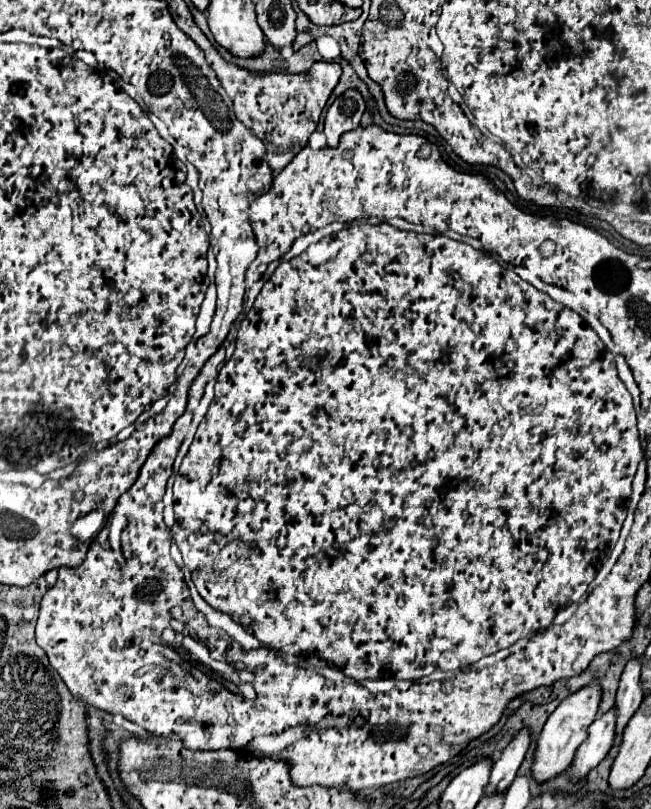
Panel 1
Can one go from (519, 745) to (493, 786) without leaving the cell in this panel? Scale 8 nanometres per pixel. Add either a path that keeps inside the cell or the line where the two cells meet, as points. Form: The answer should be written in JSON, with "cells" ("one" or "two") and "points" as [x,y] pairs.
{"cells":"one","points":[[495,780]]}

